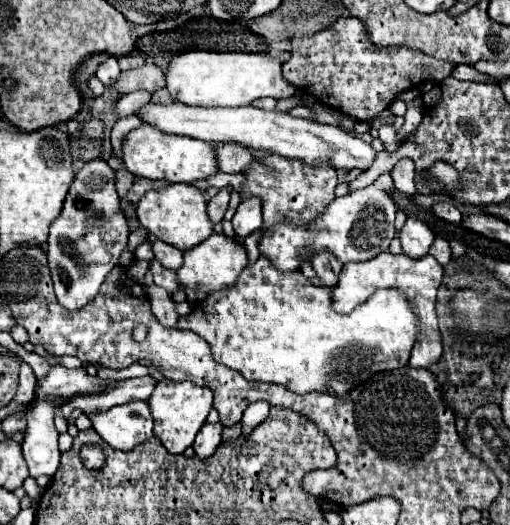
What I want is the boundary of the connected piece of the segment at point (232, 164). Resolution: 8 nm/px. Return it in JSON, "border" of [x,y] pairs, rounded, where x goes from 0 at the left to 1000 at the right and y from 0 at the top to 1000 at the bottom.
{"border":[[[443,272],[443,276],[420,276],[420,295],[424,295],[424,314],[439,330],[475,330],[490,307],[494,295],[482,280]]]}

